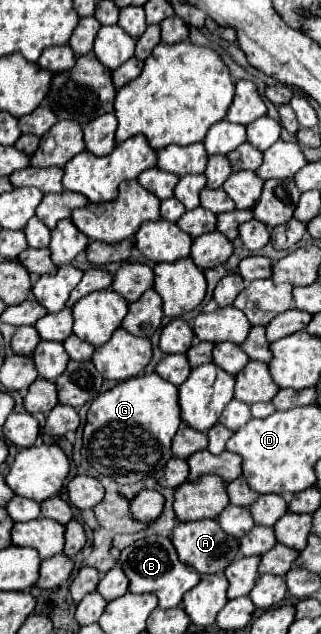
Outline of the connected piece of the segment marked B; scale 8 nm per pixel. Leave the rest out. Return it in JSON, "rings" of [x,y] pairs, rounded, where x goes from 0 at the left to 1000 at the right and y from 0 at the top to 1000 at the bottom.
{"rings":[[[458,844],[433,850],[421,860],[383,866],[371,879],[371,891],[402,910],[402,920],[408,920],[402,932],[408,935],[483,935],[495,942],[495,957],[508,961],[564,954],[570,938],[626,916],[626,907],[595,891],[558,885],[533,850],[495,847],[495,844]]]}

